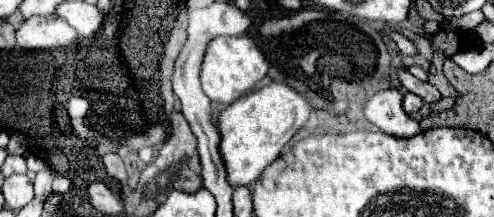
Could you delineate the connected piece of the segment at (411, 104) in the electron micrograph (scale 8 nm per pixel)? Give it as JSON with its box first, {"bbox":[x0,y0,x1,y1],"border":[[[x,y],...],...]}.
{"bbox":[404,92,422,114],"border":[[[406,92],[404,94],[404,110],[408,112],[408,114],[412,114],[412,112],[418,112],[420,110],[420,106],[422,106],[422,98],[420,96],[416,96],[416,94],[410,94],[410,92]]]}

